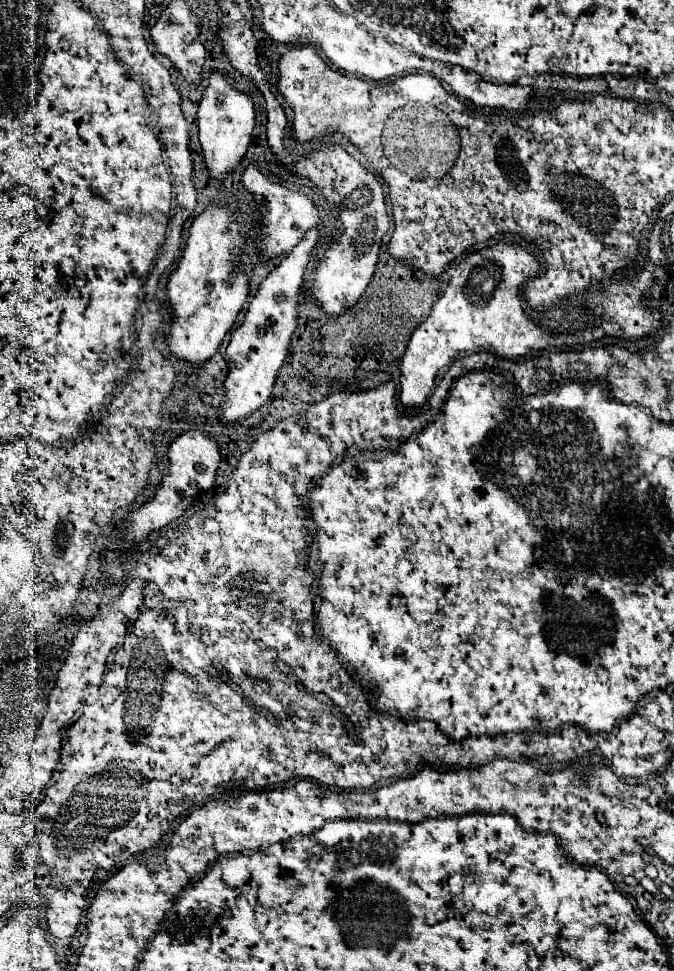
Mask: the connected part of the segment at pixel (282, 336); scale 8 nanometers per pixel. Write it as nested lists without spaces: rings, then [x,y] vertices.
[[[320,221],[316,227],[308,229],[306,237],[300,239],[300,243],[282,257],[276,269],[260,283],[260,289],[254,295],[242,325],[232,333],[230,345],[226,349],[228,377],[224,383],[226,403],[222,411],[222,421],[226,423],[242,421],[252,411],[256,411],[262,403],[266,403],[266,399],[272,395],[276,375],[290,351],[290,341],[298,327],[298,309],[300,309],[298,295],[302,289],[310,253],[320,239],[322,227],[324,225]]]

